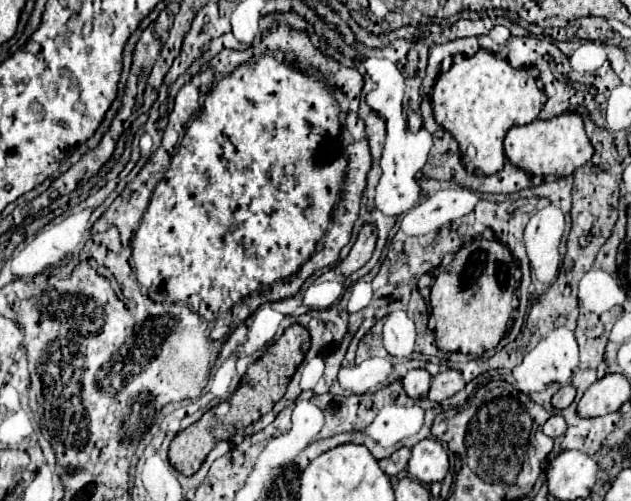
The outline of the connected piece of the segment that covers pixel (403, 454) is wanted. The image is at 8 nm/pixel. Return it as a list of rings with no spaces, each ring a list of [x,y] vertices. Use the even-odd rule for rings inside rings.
[[[401,447],[401,449],[397,449],[391,457],[381,459],[379,465],[381,465],[381,469],[383,469],[389,477],[391,477],[391,475],[399,475],[401,471],[407,469],[409,457],[411,457],[411,451],[409,451],[407,447]]]

